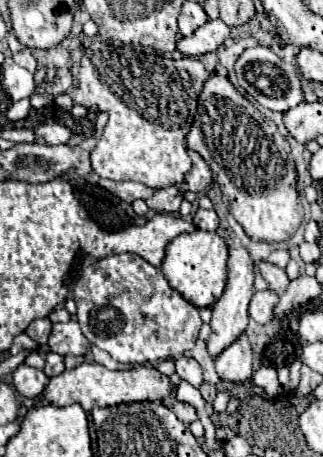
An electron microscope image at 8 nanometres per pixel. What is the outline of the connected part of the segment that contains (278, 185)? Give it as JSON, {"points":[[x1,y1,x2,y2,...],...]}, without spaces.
{"points":[[212,74,206,80,186,144,206,160,230,214,252,240,278,244,298,230,304,208,296,192,296,168,290,146,280,138,276,124,264,118,228,78]]}

